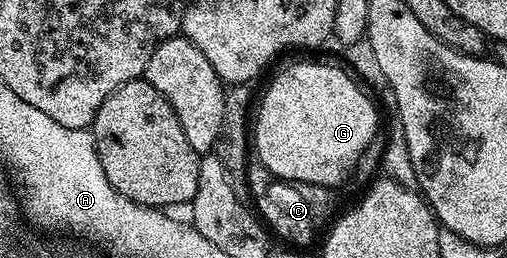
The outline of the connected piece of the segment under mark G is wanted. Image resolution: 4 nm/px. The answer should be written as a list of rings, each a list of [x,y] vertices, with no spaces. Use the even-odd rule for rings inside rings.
[[[293,64],[270,82],[257,112],[257,125],[251,128],[252,147],[270,177],[336,189],[368,150],[377,132],[379,108],[374,97],[342,68]]]

